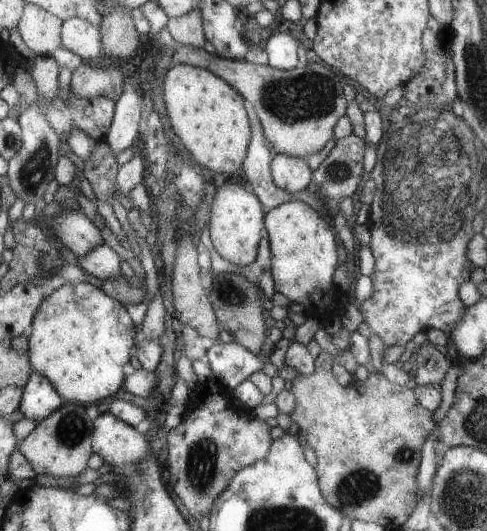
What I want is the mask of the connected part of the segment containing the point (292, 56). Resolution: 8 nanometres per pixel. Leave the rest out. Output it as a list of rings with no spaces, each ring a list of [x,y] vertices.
[[[268,32],[258,40],[260,46],[266,50],[268,65],[279,70],[290,70],[299,67],[297,50],[299,41],[285,32]]]

